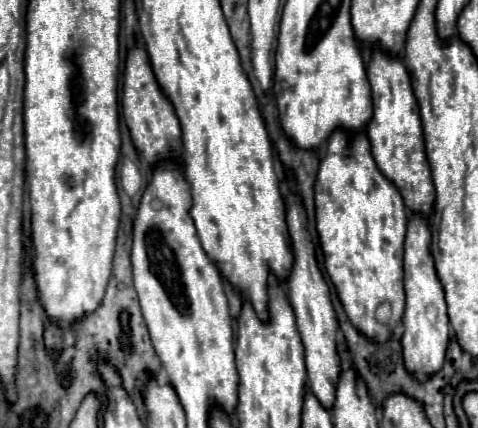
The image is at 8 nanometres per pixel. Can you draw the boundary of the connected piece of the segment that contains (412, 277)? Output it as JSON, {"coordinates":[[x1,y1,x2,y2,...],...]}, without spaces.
{"coordinates":[[412,215,408,221,406,251,404,251,404,291,406,291,404,335,402,335,404,365,412,375,432,377,432,373,438,373,444,365,444,355,450,341,450,321,446,313,444,289,436,277,430,253,428,219,422,215]]}

